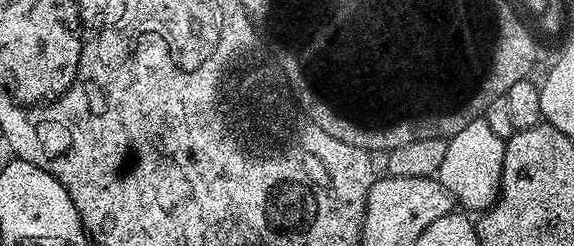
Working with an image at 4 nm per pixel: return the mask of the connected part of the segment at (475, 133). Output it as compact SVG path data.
M479 119L468 123L464 131L449 138L446 146L448 152L445 153L444 163L440 163L440 171L436 175L438 182L447 189L457 204L459 201L463 205L459 205L463 210L489 209L502 188L502 164L506 142L492 131L492 127L488 127L484 119Z

